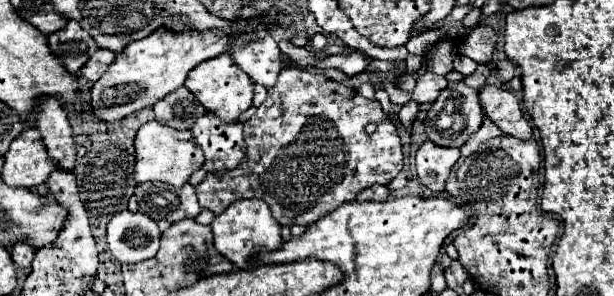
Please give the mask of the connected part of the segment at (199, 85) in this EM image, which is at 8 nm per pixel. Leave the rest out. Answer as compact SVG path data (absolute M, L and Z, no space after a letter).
M222 53L222 55L216 55L216 57L212 57L212 59L206 59L206 61L198 63L198 65L188 73L188 79L186 79L184 85L196 95L196 99L198 99L208 111L214 111L220 119L226 119L226 121L236 121L238 115L252 105L254 83L252 83L252 79L230 59L228 53Z

